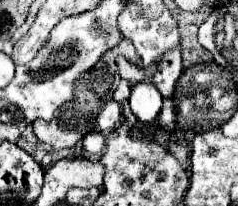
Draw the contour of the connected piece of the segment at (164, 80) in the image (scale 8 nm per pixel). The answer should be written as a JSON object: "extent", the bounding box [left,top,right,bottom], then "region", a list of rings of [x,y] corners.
{"extent":[151,49,183,97],"region":[[[171,49],[171,53],[163,53],[163,61],[159,61],[151,83],[159,89],[163,97],[167,97],[167,95],[173,95],[175,83],[181,77],[181,73],[183,73],[181,49]]]}

